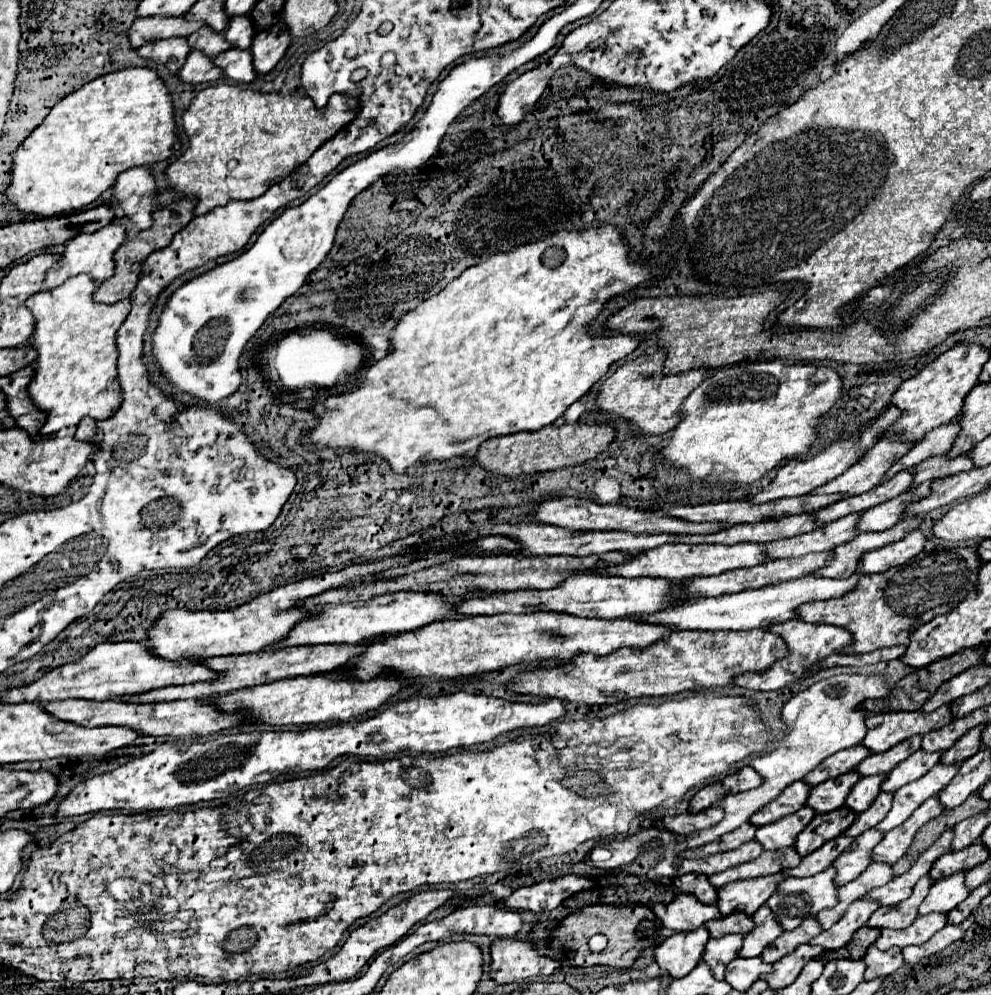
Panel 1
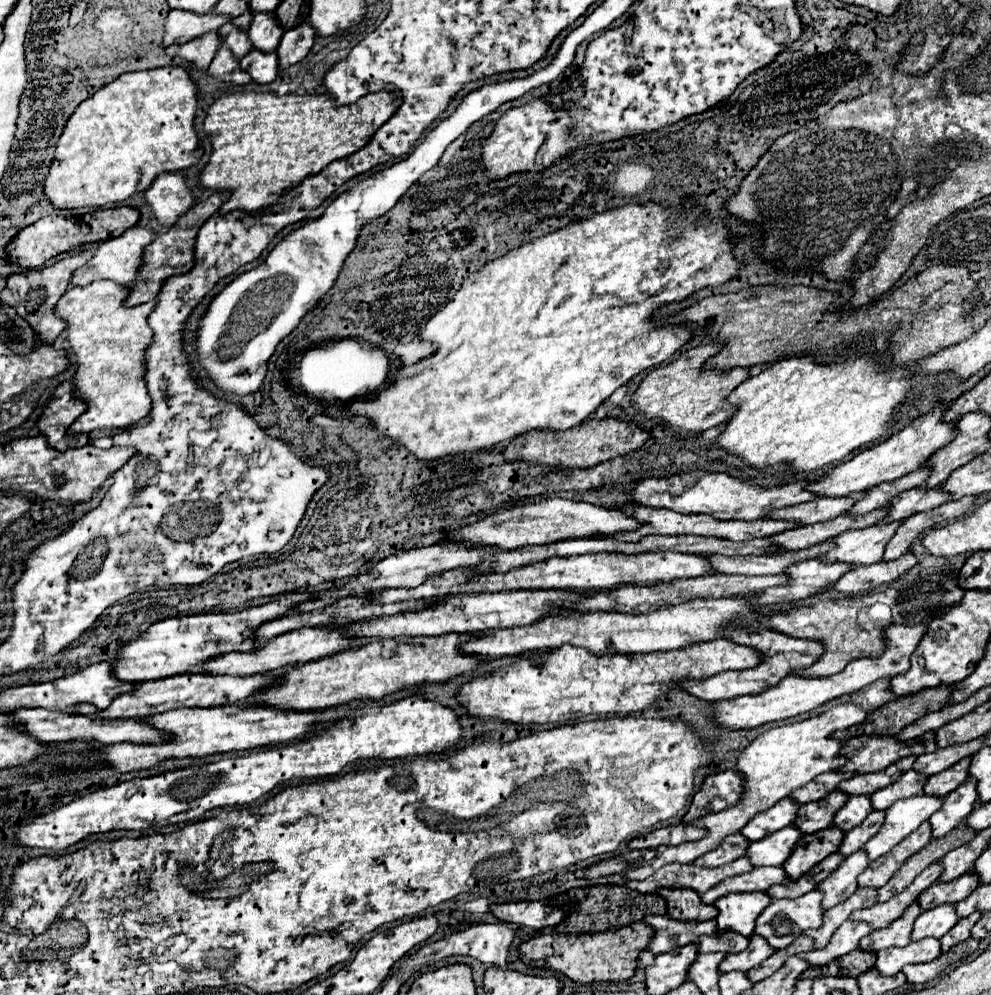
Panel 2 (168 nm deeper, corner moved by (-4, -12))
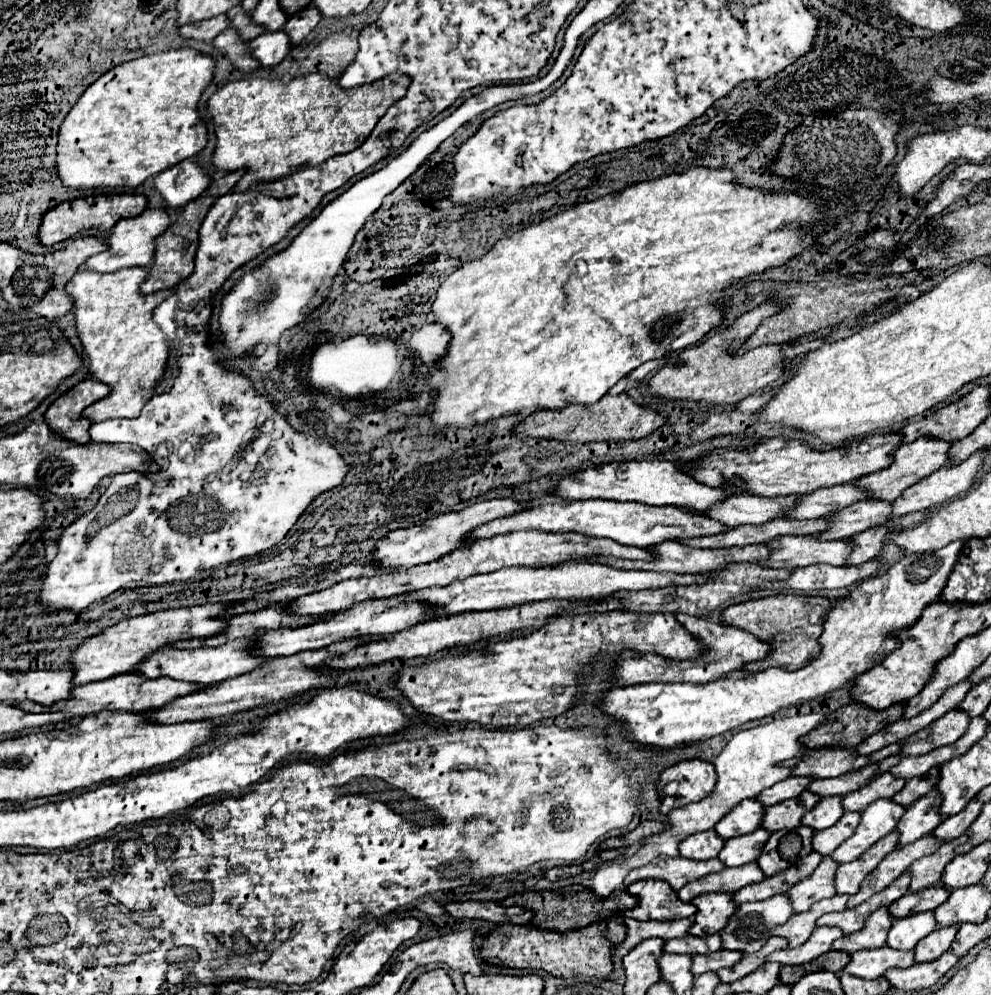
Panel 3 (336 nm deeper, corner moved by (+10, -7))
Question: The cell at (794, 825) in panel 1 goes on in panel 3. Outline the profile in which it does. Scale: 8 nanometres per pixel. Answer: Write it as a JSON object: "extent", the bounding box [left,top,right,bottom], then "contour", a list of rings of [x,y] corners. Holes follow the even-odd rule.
{"extent":[719,827,771,867],"contour":[[[759,827],[757,831],[753,831],[749,835],[733,837],[729,841],[725,841],[725,847],[721,849],[719,859],[723,863],[727,863],[727,867],[741,867],[741,865],[753,863],[759,859],[769,835],[771,835],[769,831]]]}

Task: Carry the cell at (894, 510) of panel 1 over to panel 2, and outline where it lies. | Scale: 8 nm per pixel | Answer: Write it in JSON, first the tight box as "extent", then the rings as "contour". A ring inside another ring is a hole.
{"extent":[819,522,901,566],"contour":[[[891,522],[891,524],[869,526],[863,530],[843,532],[843,536],[833,538],[835,548],[827,552],[827,556],[821,556],[819,560],[823,560],[825,564],[845,562],[845,564],[857,564],[857,566],[869,566],[869,564],[881,562],[885,546],[895,534],[899,524],[901,522]]]}

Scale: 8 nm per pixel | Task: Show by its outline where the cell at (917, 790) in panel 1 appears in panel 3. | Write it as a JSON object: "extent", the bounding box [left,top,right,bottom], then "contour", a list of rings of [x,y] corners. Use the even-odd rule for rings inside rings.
{"extent":[831,799,905,863],"contour":[[[877,799],[875,803],[871,803],[861,813],[861,823],[859,823],[857,831],[853,833],[853,837],[849,837],[847,841],[843,841],[831,853],[831,857],[837,863],[855,861],[871,845],[875,845],[881,837],[885,837],[887,833],[891,833],[897,827],[897,823],[903,817],[903,813],[905,813],[905,807],[899,805],[899,803],[895,803],[893,799]]]}

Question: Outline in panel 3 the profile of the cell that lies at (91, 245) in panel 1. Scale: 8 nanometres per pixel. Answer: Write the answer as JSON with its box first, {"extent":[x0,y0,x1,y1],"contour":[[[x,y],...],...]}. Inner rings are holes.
{"extent":[81,209,169,273],"contour":[[[145,209],[141,215],[137,217],[129,217],[129,219],[119,219],[117,225],[111,229],[111,233],[107,235],[107,249],[103,253],[91,255],[81,269],[87,271],[101,271],[101,273],[113,273],[119,271],[123,267],[147,267],[153,259],[153,251],[155,251],[155,237],[161,235],[161,231],[165,231],[165,227],[169,225],[169,215],[161,209]]]}

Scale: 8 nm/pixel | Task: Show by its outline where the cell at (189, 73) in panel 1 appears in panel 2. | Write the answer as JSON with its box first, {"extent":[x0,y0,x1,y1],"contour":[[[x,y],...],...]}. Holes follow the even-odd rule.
{"extent":[209,46,251,84],"contour":[[[223,46],[219,48],[219,52],[213,58],[213,62],[209,66],[209,74],[213,74],[219,80],[235,82],[235,84],[251,82],[251,76],[239,68],[239,60],[235,60],[235,56],[231,56],[231,50],[223,48]]]}

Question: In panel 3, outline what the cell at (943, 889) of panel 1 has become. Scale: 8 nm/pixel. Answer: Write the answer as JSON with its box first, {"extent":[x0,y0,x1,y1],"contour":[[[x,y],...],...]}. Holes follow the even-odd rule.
{"extent":[887,911,937,949],"contour":[[[923,911],[901,919],[893,919],[887,945],[893,949],[913,949],[921,939],[925,939],[935,929],[937,929],[937,921],[933,911]]]}

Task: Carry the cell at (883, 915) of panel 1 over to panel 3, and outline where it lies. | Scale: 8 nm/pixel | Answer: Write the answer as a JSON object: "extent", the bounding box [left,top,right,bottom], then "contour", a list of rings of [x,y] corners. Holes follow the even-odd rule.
{"extent":[833,907,893,953],"contour":[[[879,907],[867,919],[867,923],[865,923],[865,927],[861,931],[843,935],[841,939],[833,941],[833,949],[845,951],[845,953],[855,953],[859,949],[883,947],[887,943],[887,935],[889,935],[891,923],[893,923],[893,915],[889,913],[889,909],[887,907]]]}

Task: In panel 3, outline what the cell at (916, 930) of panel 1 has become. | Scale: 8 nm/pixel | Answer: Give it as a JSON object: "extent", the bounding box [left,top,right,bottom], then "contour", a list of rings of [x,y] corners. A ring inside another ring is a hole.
{"extent":[843,945,915,979],"contour":[[[885,945],[881,949],[863,949],[853,953],[849,965],[843,971],[861,979],[875,979],[881,977],[891,967],[911,967],[913,963],[915,963],[913,949],[899,951]]]}

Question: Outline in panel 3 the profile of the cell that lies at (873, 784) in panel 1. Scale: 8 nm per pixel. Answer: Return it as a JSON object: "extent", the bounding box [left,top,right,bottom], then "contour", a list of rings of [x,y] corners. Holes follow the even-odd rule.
{"extent":[801,797,845,831],"contour":[[[823,797],[801,821],[801,825],[807,825],[815,831],[827,829],[831,825],[835,825],[841,815],[845,813],[843,805],[841,805],[841,797]]]}

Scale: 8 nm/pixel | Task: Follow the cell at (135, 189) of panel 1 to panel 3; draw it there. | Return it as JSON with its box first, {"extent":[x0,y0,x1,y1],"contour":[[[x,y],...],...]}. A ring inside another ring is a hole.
{"extent":[153,159,209,209],"contour":[[[185,159],[153,177],[155,189],[161,193],[165,203],[173,209],[183,207],[191,199],[197,199],[209,185],[207,173],[195,163]]]}

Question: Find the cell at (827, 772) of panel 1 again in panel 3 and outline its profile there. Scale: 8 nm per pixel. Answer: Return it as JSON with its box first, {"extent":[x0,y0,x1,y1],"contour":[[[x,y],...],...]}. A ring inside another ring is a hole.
{"extent":[757,777,813,807],"contour":[[[789,777],[789,779],[785,779],[785,781],[775,783],[773,787],[765,789],[757,799],[759,799],[763,805],[769,807],[769,805],[773,805],[773,803],[787,801],[787,799],[793,799],[793,797],[801,795],[801,793],[809,787],[811,781],[813,781],[811,777]]]}

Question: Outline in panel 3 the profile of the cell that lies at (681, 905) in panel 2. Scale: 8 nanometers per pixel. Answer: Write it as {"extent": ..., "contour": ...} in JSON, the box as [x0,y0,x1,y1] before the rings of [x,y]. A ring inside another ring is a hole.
{"extent":[627,879,697,921],"contour":[[[655,879],[637,881],[629,885],[627,891],[639,897],[639,905],[633,907],[627,913],[627,917],[639,919],[639,921],[649,921],[649,919],[675,921],[683,917],[693,917],[697,913],[697,907],[693,903],[681,901],[665,881],[655,881]]]}

